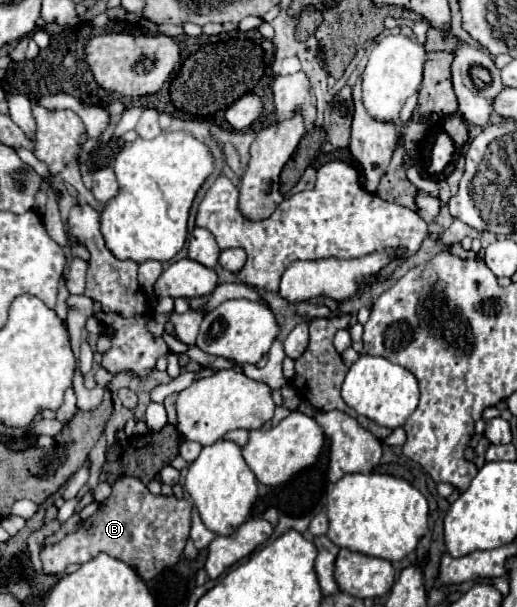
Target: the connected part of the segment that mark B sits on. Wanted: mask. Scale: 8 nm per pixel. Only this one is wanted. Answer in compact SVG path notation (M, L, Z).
M123 476L113 484L113 494L103 500L97 512L83 520L77 532L67 534L57 544L41 548L43 574L61 574L69 564L85 564L99 552L109 554L137 570L139 578L149 582L163 568L173 566L183 554L191 528L191 504L175 496L153 496L137 478Z

